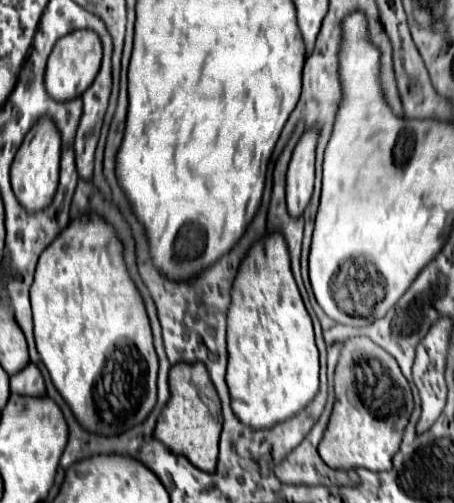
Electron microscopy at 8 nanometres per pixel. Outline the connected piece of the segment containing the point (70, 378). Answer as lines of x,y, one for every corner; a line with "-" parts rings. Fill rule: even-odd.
84,216
70,222
68,230
62,230
56,242
42,252
30,288
30,302
40,360
80,426
98,436
118,436
142,424
156,404
158,358
152,346
152,330
144,302
126,272
122,244
114,228
98,216

